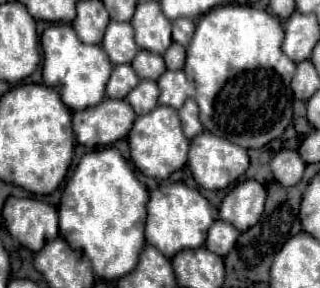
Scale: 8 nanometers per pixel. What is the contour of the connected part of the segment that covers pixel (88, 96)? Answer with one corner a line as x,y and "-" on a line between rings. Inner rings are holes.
70,24
48,26
40,38
40,46
44,52
42,80
46,86
56,88
62,94
62,100
70,110
78,112
84,108
92,108
100,104
100,100
104,100
104,88
112,72
112,64
108,60
108,54
100,46
80,42

